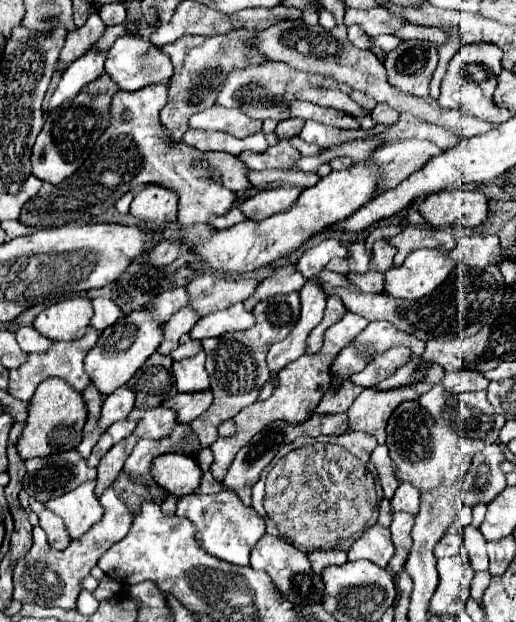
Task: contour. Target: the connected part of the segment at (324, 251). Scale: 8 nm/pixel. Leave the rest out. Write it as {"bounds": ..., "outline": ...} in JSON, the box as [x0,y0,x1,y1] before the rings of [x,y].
{"bounds":[296,239,348,279],"outline":[[[324,239],[322,243],[314,245],[312,249],[308,249],[296,263],[296,269],[304,275],[304,279],[310,279],[314,277],[316,273],[320,273],[326,263],[334,257],[344,257],[348,255],[348,249],[336,241],[336,239]]]}

